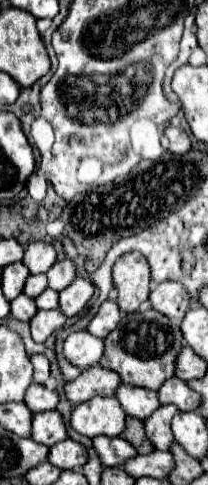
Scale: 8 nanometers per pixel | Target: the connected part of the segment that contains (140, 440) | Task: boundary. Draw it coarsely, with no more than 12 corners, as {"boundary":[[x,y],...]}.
{"boundary":[[126,419],[126,437],[140,455],[152,453],[152,441],[144,437],[144,423]]}

